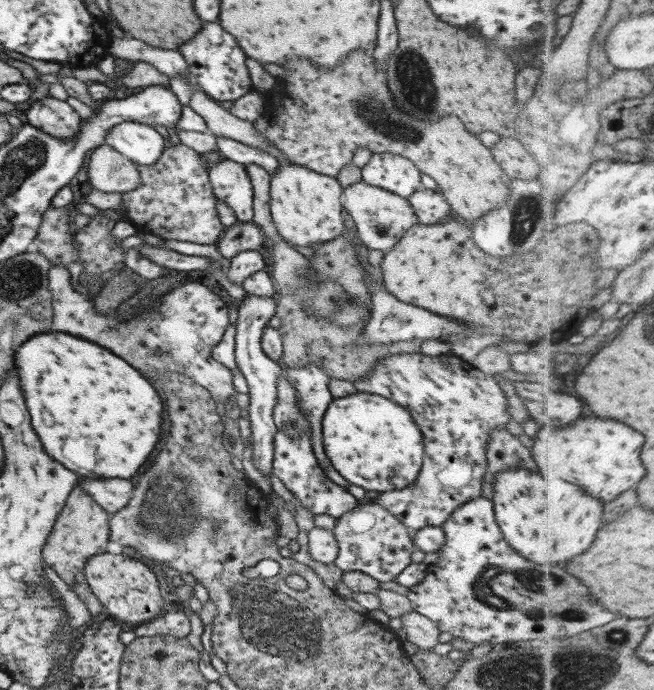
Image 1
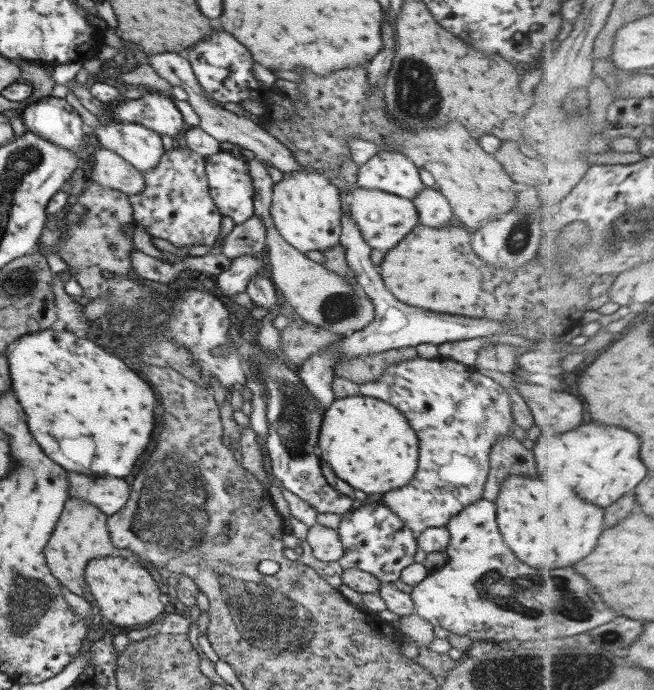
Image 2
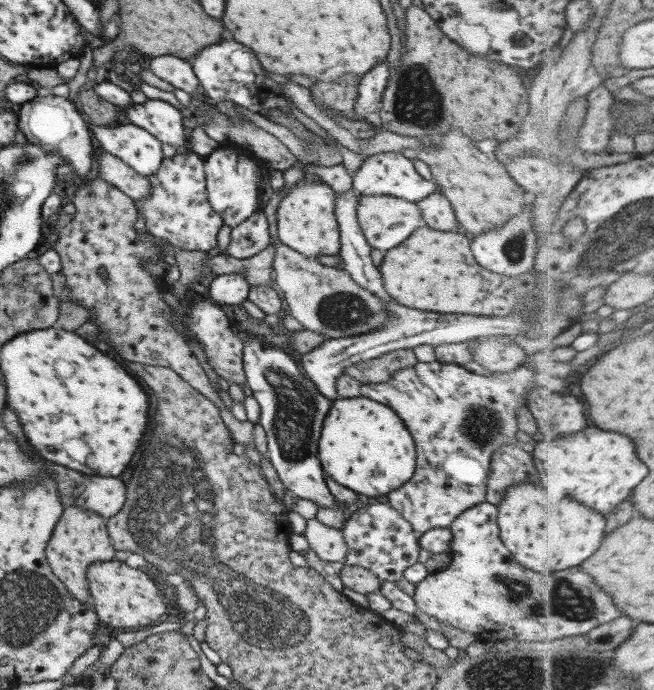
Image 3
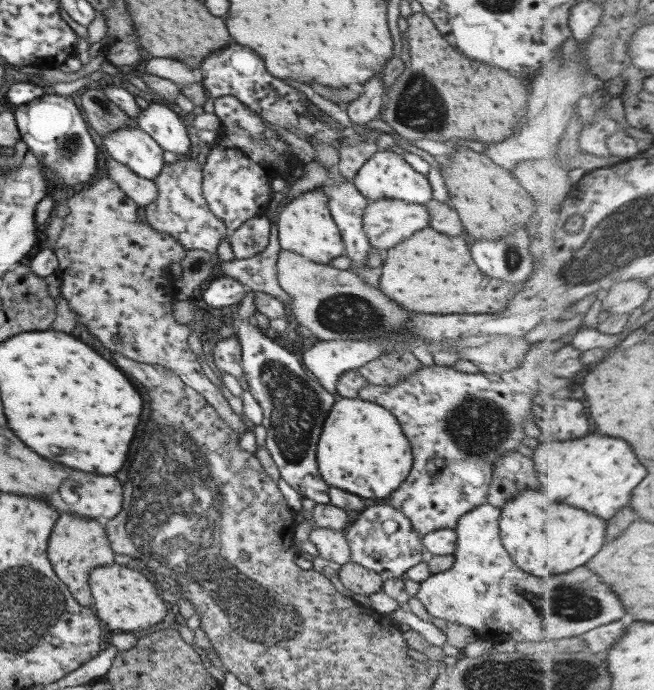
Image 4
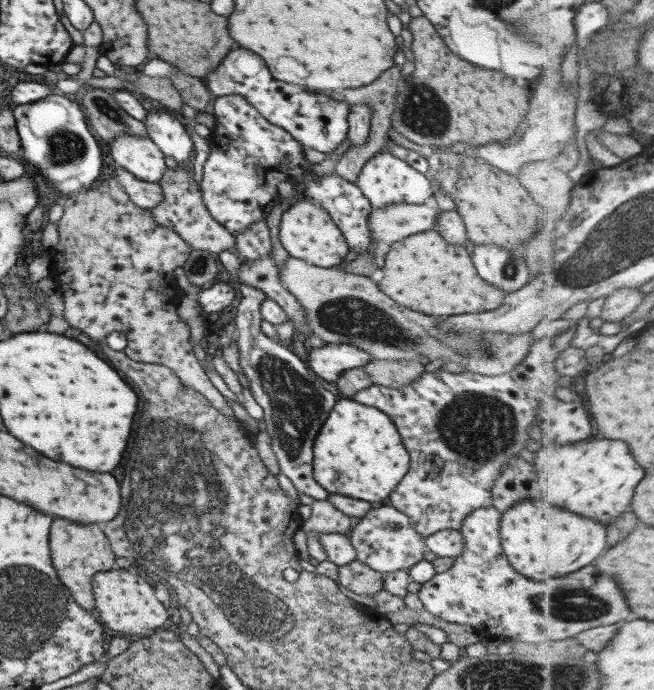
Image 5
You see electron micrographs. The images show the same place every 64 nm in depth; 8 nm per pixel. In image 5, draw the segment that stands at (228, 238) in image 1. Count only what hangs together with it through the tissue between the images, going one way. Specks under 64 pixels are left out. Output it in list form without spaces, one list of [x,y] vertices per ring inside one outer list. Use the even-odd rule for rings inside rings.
[[[263,220],[249,224],[240,233],[234,236],[234,249],[238,256],[253,260],[263,258],[271,252],[271,243],[269,242],[269,232]]]

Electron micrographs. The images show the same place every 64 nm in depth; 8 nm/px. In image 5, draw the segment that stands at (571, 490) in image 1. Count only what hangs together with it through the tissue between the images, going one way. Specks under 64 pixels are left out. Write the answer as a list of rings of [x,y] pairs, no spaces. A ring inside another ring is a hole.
[[[521,500],[512,504],[507,510],[500,513],[500,547],[505,553],[509,566],[516,573],[534,581],[543,578],[553,580],[559,576],[567,576],[571,572],[577,572],[583,566],[589,566],[597,560],[597,556],[607,548],[607,528],[593,518],[585,518],[581,514],[563,510],[553,502],[551,506],[545,506],[541,500]]]

